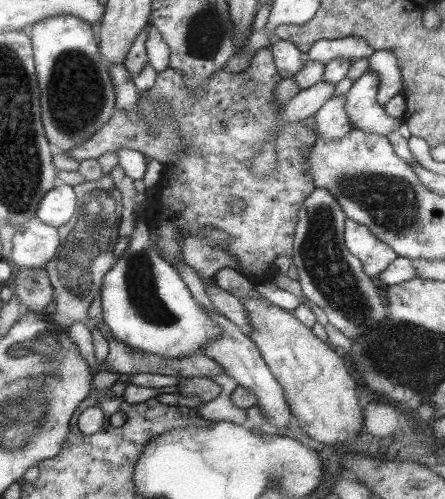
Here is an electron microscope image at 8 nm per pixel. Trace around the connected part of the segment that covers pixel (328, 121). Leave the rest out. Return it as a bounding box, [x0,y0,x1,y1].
[315,95,354,141]

